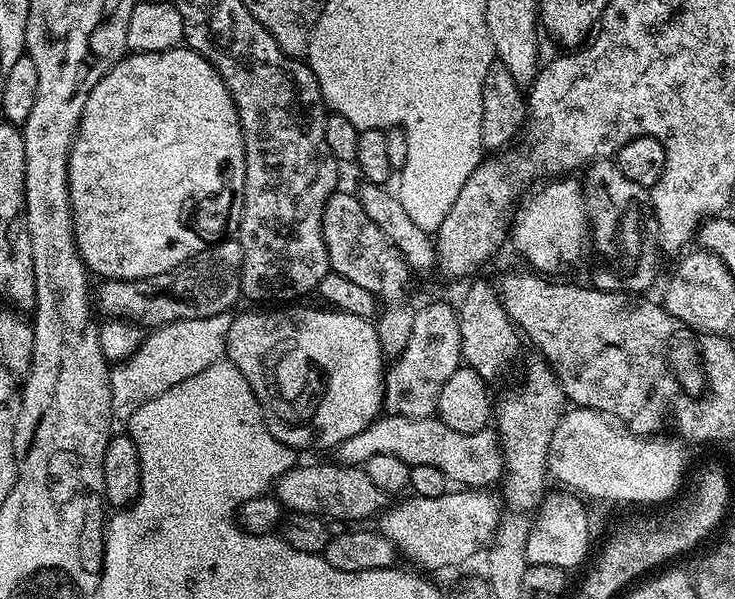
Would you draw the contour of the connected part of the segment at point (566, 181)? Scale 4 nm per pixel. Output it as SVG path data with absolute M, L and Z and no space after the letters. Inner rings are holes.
M556 178L545 183L540 186L545 188L538 189L536 193L533 191L515 209L510 225L510 244L524 255L528 263L525 265L537 273L560 272L567 264L578 263L584 256L584 247L589 247L590 229L584 185L579 179L572 179L576 178Z

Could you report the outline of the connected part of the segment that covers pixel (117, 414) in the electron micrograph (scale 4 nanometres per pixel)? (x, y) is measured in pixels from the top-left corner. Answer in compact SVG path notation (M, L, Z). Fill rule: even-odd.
M226 311L210 318L179 320L151 329L134 354L111 369L110 402L113 417L117 421L128 420L139 408L147 409L158 394L166 394L170 386L178 386L178 382L186 382L186 378L202 374L202 370L208 366L221 363L226 356L232 317L233 313Z

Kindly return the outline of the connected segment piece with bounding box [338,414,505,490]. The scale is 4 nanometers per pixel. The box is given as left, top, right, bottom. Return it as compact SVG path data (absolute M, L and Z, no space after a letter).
M381 415L373 420L366 430L346 438L338 449L338 460L342 464L363 466L374 454L394 454L402 462L418 466L435 466L448 476L456 486L467 486L472 490L484 490L503 477L504 449L500 447L500 434L491 427L478 430L474 434L462 434L450 430L439 418L415 420L405 416Z

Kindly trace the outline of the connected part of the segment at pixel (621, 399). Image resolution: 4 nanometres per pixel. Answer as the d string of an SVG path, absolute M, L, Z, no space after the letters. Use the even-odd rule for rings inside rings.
M523 270L524 272L508 272L501 280L498 280L498 291L500 294L500 301L504 303L504 309L506 314L511 318L513 324L525 337L528 336L536 343L536 348L541 357L550 365L552 371L555 372L558 379L560 379L560 385L564 391L565 397L577 408L592 408L594 411L600 411L614 416L619 422L626 425L632 433L636 433L639 436L655 435L664 424L664 420L668 418L668 411L674 412L680 410L680 408L686 408L690 404L694 404L694 396L685 394L680 386L674 371L669 365L668 351L670 348L670 340L664 336L664 316L666 311L659 308L650 301L646 300L644 296L631 296L629 293L622 291L605 292L603 288L595 286L589 286L589 288L583 288L580 284L547 284L543 275L537 274L532 270Z

